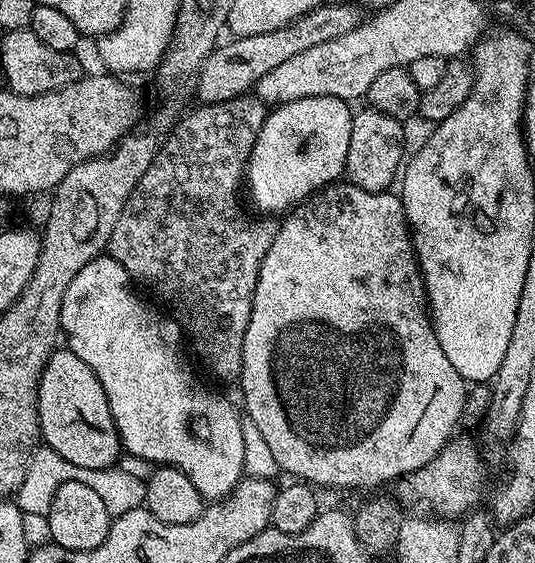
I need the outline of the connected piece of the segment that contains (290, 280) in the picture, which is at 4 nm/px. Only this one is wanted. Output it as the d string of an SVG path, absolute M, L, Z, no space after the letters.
M336 182L329 184L325 188L314 192L312 196L307 197L302 204L295 205L282 217L281 223L276 227L275 237L273 238L273 246L269 246L269 254L265 254L265 258L261 262L261 270L257 278L257 286L253 294L253 302L251 303L251 317L249 318L249 326L243 335L243 371L241 373L241 385L243 384L243 404L246 419L253 422L253 426L257 426L259 433L265 437L265 443L269 445L269 450L273 454L273 458L277 458L277 466L284 473L288 472L288 477L294 478L299 482L306 482L312 486L323 488L373 488L377 484L383 482L393 482L400 476L407 476L410 472L416 472L421 466L425 466L428 462L438 456L440 450L447 447L449 441L456 435L455 427L459 424L459 419L465 416L467 407L467 398L469 395L469 384L461 378L461 374L457 374L457 370L453 370L453 362L449 362L449 358L445 358L445 350L441 350L441 342L437 342L437 334L435 333L435 325L431 323L431 314L427 303L427 287L423 284L423 272L419 268L419 258L415 255L415 242L411 225L407 223L407 215L403 209L403 201L398 195L394 196L394 191L370 192L369 190L361 190L356 184L350 182Z

